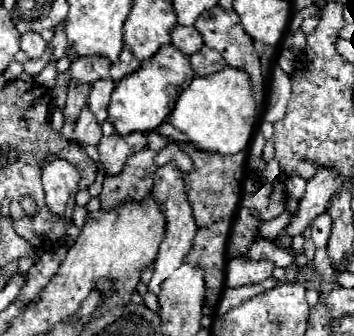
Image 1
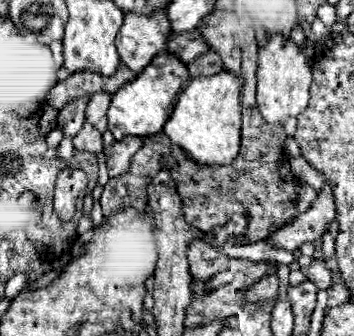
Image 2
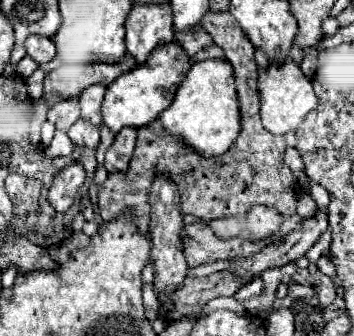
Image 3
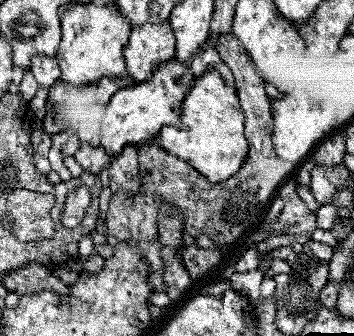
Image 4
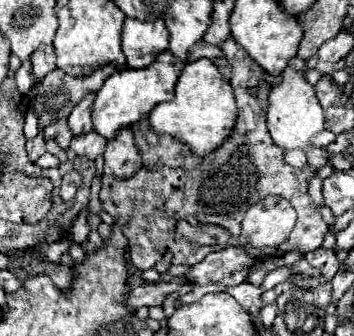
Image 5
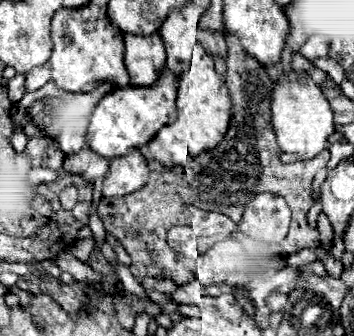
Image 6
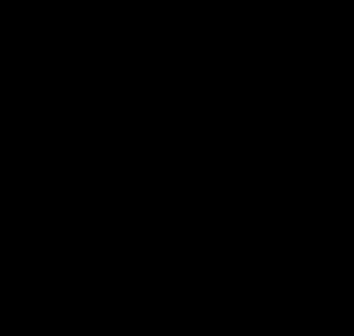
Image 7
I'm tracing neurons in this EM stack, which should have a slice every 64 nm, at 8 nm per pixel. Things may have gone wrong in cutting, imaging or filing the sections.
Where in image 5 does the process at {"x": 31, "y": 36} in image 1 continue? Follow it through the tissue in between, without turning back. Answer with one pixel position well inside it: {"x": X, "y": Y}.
{"x": 44, "y": 60}

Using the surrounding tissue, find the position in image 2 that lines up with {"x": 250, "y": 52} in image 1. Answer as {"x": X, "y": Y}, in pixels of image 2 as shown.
{"x": 246, "y": 26}

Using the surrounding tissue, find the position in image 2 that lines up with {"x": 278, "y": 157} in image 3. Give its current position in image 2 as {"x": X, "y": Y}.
{"x": 278, "y": 151}

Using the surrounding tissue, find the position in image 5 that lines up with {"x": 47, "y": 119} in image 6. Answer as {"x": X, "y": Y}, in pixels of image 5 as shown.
{"x": 54, "y": 113}

